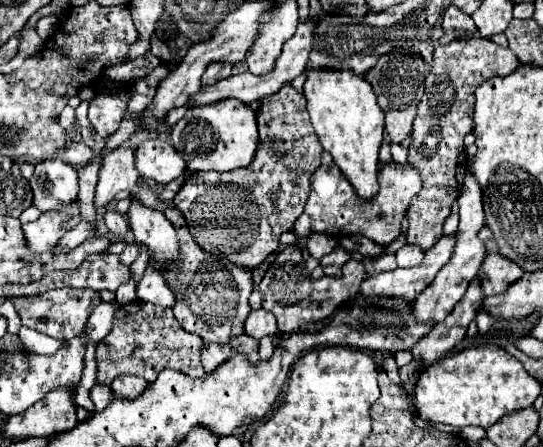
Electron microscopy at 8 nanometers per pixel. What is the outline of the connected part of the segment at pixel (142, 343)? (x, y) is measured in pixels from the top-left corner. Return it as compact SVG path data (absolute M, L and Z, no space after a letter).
M132 304L120 306L114 314L114 326L110 334L96 344L98 384L112 384L122 374L142 376L146 382L154 382L160 370L178 370L192 378L204 378L204 366L200 362L200 350L204 340L186 332L174 318L172 308L160 308L156 304Z

